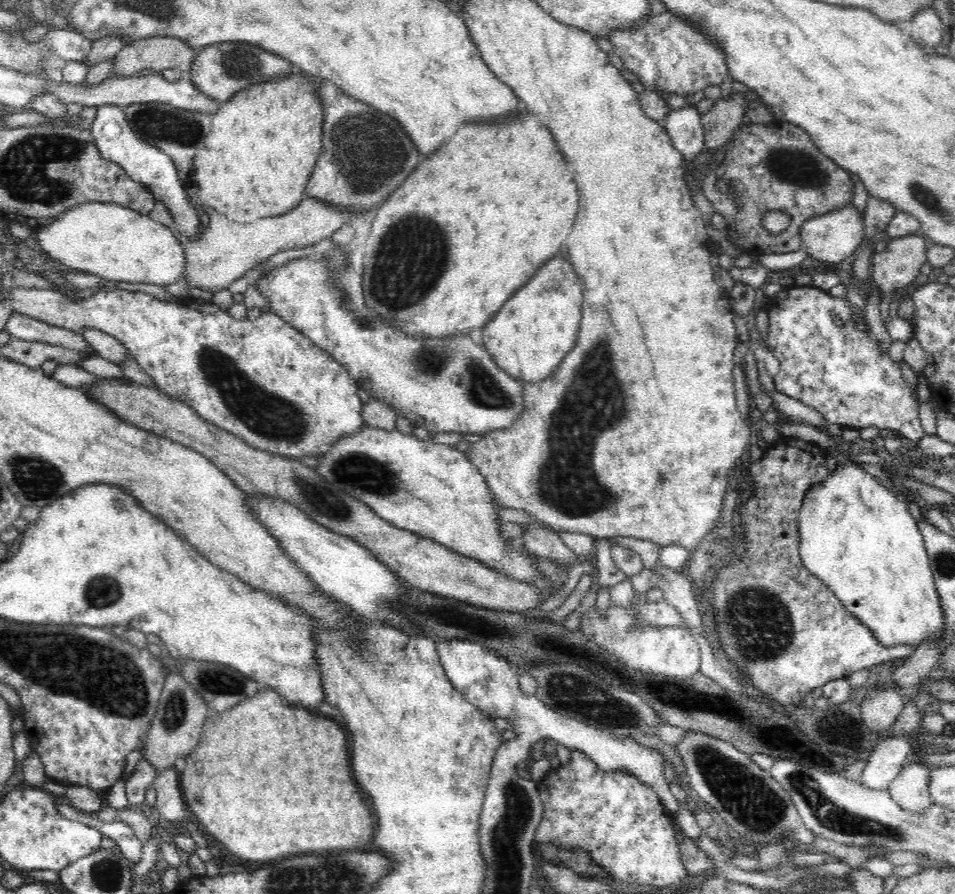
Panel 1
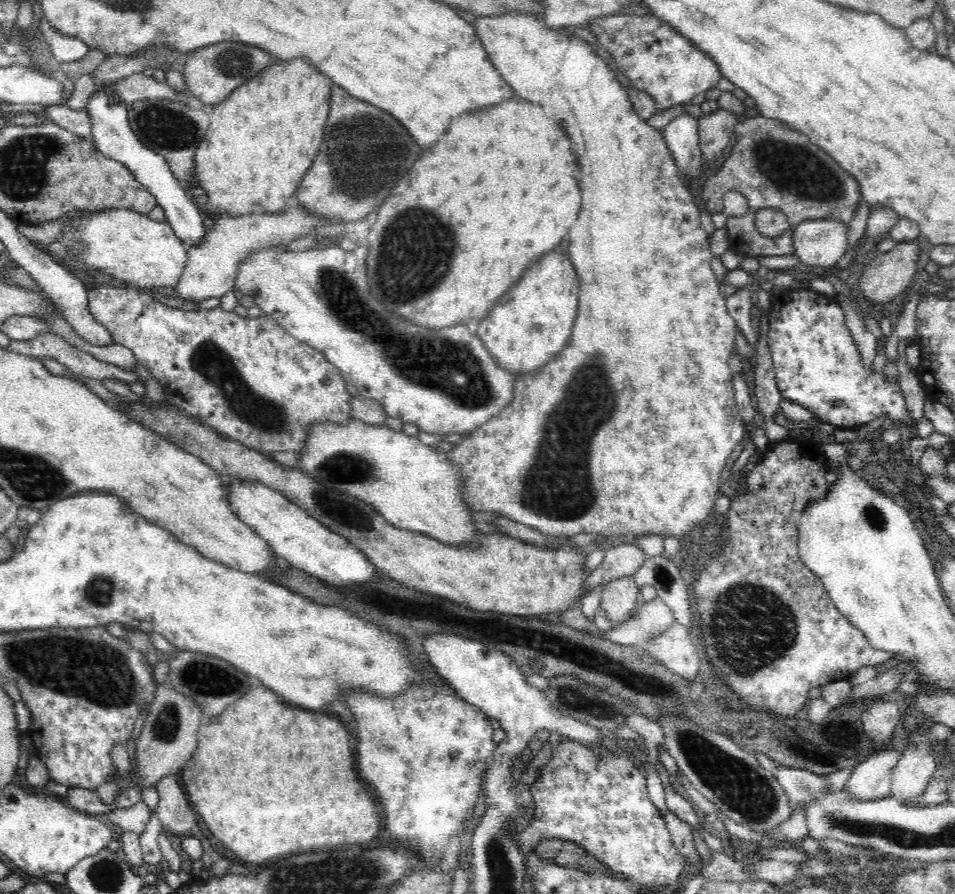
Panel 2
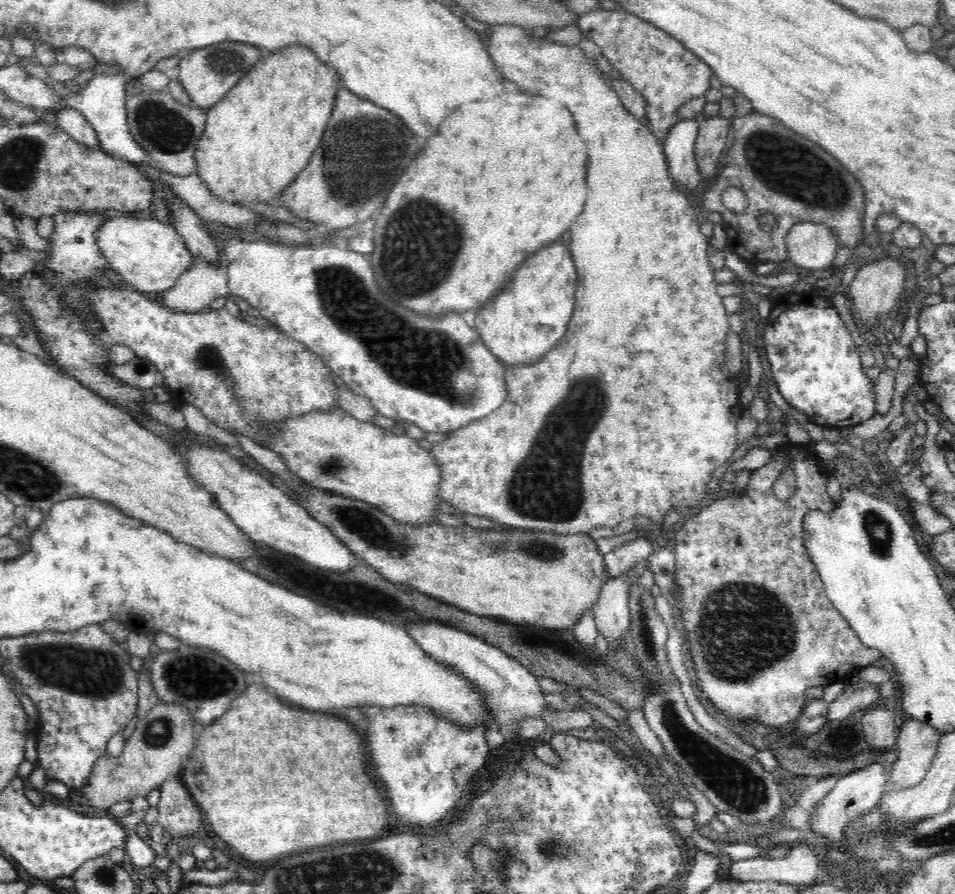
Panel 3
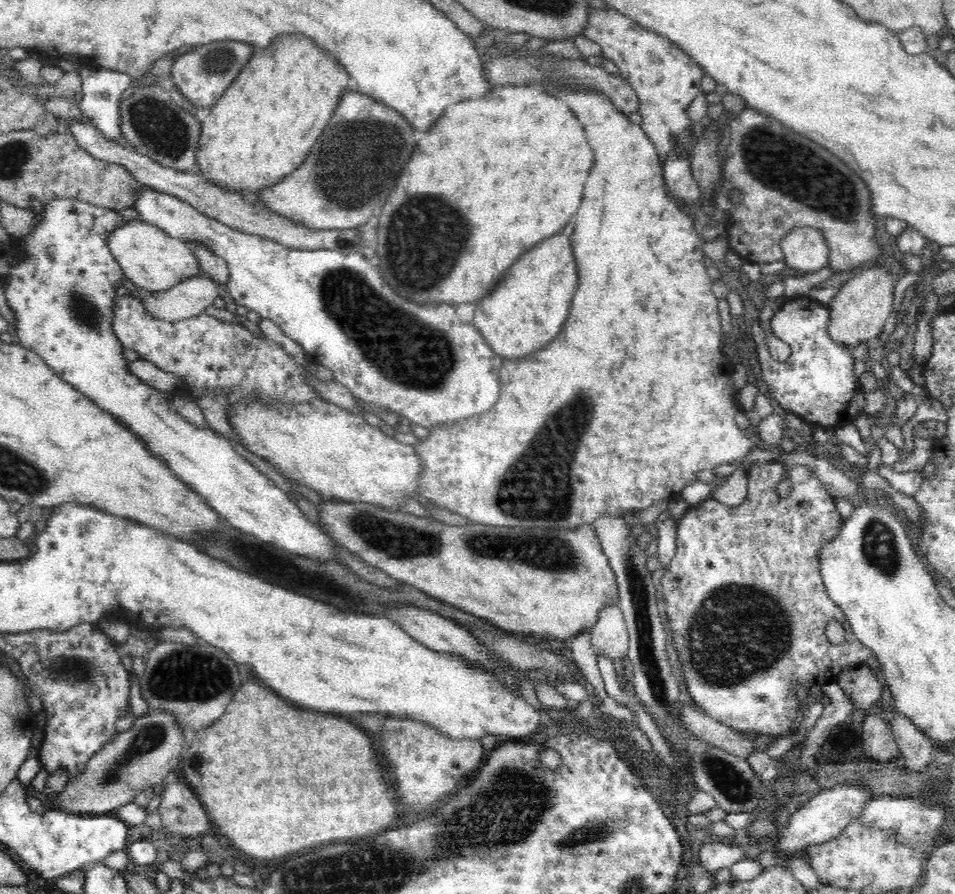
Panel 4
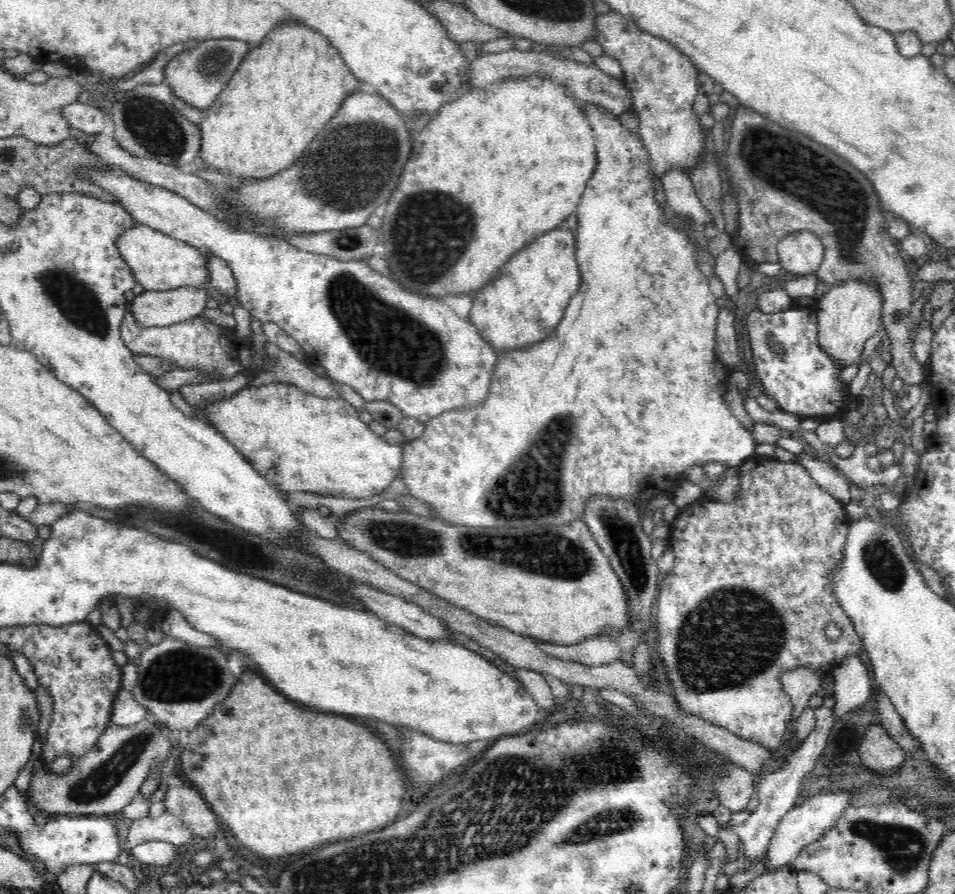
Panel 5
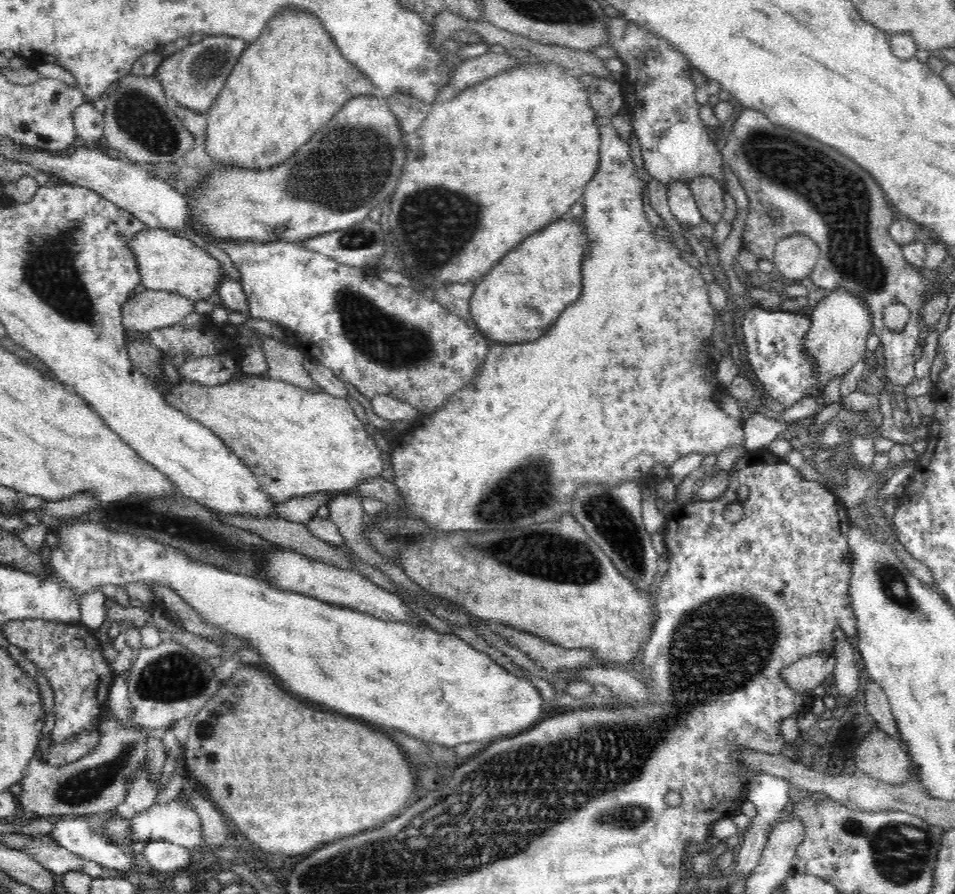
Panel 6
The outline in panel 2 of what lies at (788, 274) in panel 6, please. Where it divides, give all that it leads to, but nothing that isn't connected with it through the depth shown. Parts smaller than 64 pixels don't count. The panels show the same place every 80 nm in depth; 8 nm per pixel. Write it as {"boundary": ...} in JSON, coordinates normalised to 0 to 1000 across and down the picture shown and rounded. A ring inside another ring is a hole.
{"boundary":[[[852,245],[830,256],[837,294],[867,300],[886,292],[889,251],[880,246]]]}

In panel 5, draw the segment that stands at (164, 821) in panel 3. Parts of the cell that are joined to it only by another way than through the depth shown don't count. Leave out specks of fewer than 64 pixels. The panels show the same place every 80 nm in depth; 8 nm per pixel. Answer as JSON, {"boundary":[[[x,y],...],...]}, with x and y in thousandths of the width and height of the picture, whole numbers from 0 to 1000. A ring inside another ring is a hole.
{"boundary":[[[178,879],[172,894],[173,907],[190,915],[203,934],[225,936],[230,930],[228,914],[210,889],[197,879]]]}

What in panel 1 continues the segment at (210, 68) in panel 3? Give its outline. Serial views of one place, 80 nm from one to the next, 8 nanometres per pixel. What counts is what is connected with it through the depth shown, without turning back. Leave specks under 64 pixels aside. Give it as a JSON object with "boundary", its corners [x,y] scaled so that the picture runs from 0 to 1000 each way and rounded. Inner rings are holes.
{"boundary":[[[255,47],[226,48],[207,56],[201,76],[199,76],[199,91],[220,107],[227,115],[237,116],[247,103],[274,94],[281,89],[289,89],[293,85],[302,85],[306,81],[313,79],[304,68],[276,56],[270,50]]]}

